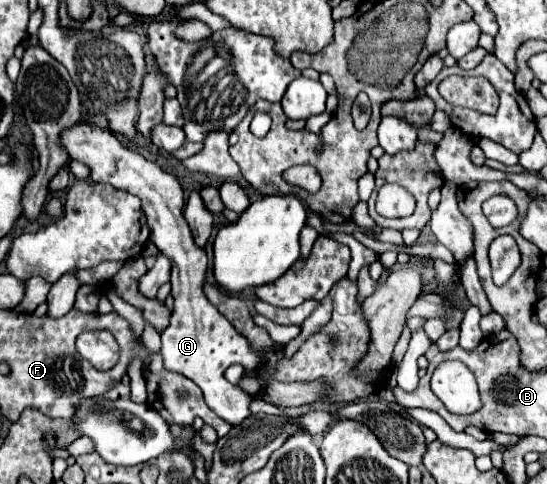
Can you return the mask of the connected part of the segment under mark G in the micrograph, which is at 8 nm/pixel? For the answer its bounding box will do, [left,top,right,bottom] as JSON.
[63,125,259,425]

